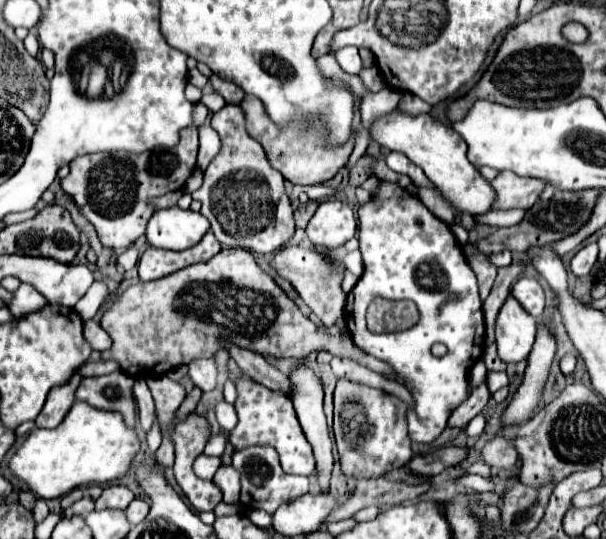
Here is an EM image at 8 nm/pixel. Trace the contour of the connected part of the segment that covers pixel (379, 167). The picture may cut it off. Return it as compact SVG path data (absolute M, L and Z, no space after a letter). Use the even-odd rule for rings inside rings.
M383 160L373 162L373 174L375 174L377 178L381 178L381 180L389 180L389 182L399 182L399 178L401 178L401 174L389 170L387 164L385 164Z

